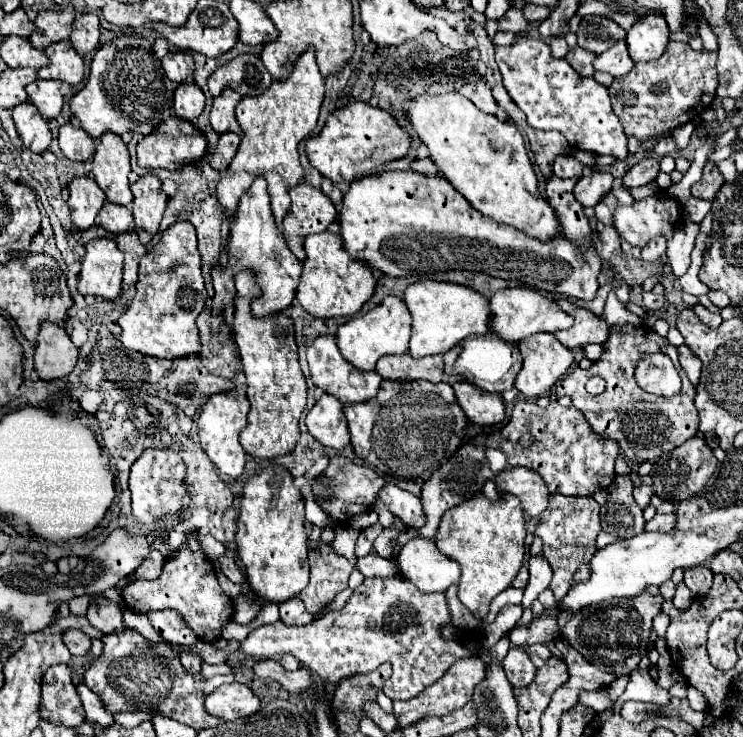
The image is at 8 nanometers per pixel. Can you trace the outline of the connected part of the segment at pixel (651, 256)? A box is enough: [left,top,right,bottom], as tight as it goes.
[642,237,666,263]

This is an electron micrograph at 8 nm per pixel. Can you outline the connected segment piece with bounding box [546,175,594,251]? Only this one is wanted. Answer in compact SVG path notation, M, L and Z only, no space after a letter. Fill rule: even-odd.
M550 175L548 181L550 183L546 185L546 195L548 201L556 207L566 239L574 239L578 249L586 251L588 247L594 245L594 239L592 239L592 229L588 225L588 217L584 215L584 207L576 201L572 193L576 181L574 179L562 181L556 175Z

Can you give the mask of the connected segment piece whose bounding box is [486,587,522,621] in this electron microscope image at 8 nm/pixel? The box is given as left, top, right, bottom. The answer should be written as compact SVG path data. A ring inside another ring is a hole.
M508 587L508 589L504 589L502 593L498 593L498 595L492 599L492 603L490 603L490 611L488 611L488 615L486 615L486 621L492 621L492 619L498 615L498 611L500 611L504 605L510 605L510 603L514 603L514 605L520 605L520 603L522 603L522 589Z

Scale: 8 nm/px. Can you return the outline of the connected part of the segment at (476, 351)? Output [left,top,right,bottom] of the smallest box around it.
[444,335,522,393]

